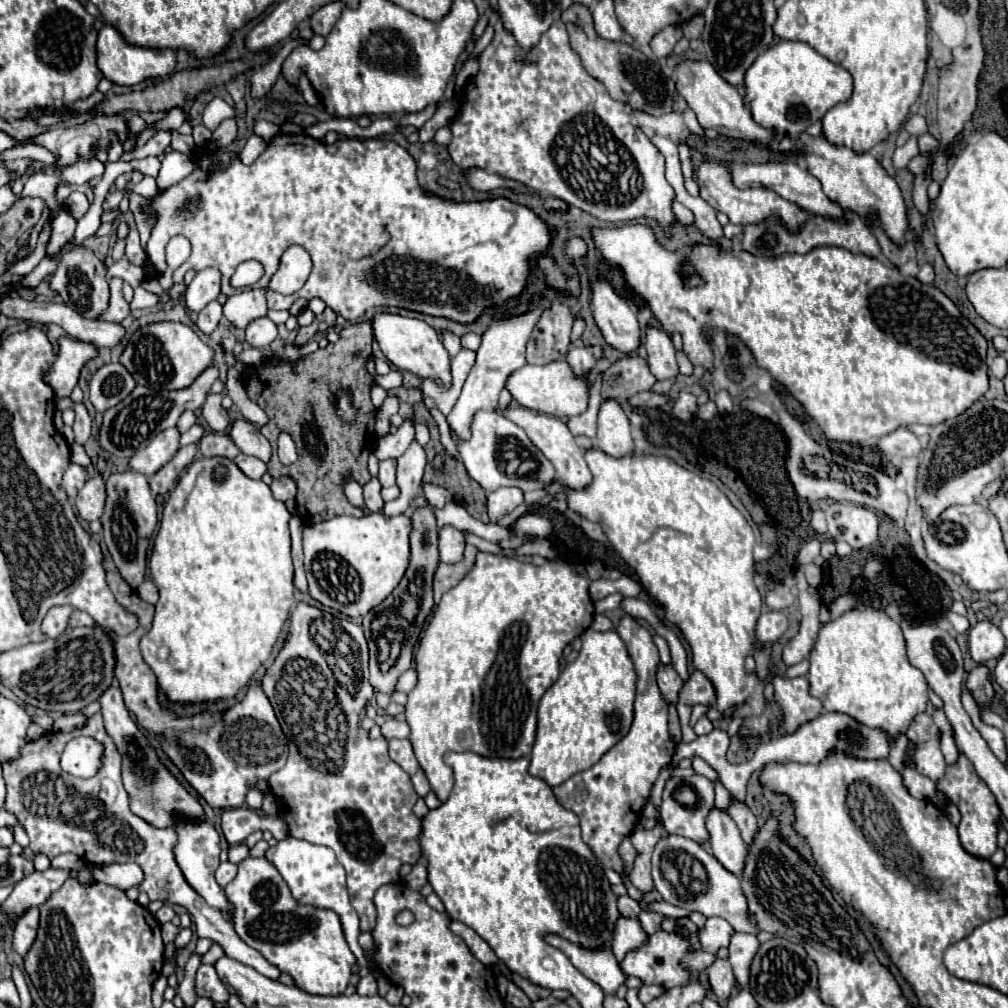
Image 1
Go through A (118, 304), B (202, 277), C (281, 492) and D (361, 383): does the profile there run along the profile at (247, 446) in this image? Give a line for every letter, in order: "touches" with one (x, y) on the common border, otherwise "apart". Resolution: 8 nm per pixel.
A: apart
B: apart
C: apart
D: touches (268, 441)

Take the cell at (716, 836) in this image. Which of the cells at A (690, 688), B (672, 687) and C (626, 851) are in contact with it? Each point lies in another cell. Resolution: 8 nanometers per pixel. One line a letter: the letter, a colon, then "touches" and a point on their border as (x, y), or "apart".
A: apart
B: apart
C: apart

